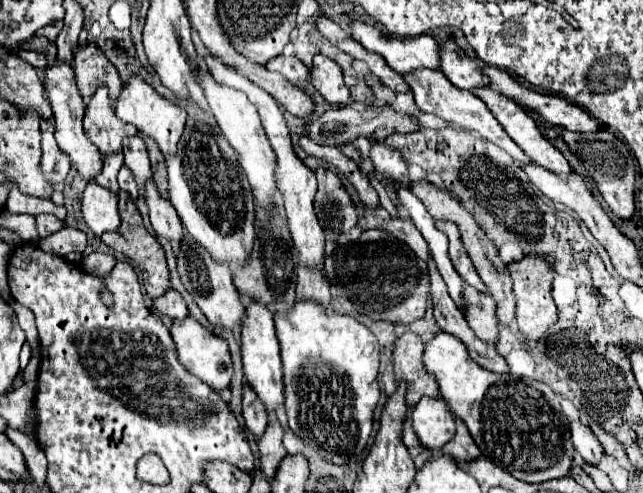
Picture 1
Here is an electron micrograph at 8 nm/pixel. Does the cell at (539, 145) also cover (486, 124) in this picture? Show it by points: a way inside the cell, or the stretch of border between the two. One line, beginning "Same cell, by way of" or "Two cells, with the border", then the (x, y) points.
Two cells, with the border (472, 91), (475, 96), (478, 96), (485, 102), (490, 108), (492, 115), (511, 137), (511, 140), (523, 152), (527, 153), (532, 163)

